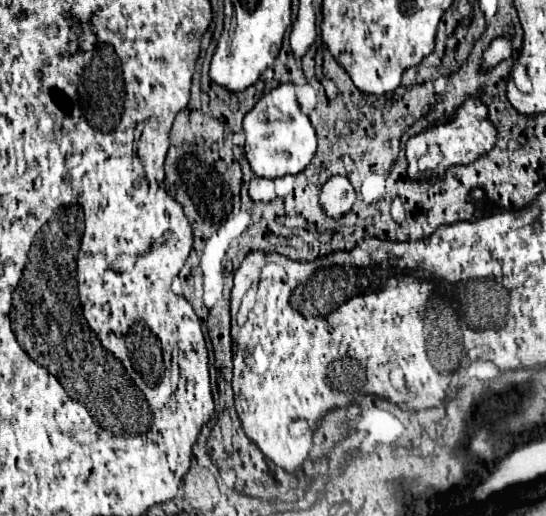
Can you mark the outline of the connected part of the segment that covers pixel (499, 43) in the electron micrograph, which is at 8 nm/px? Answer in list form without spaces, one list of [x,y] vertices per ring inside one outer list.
[[[506,38],[506,40],[494,40],[494,42],[490,44],[490,48],[486,50],[486,54],[484,54],[482,68],[496,66],[496,64],[498,64],[498,62],[502,62],[504,58],[508,58],[508,56],[510,56],[510,52],[512,52],[512,46],[510,46],[508,38]]]

